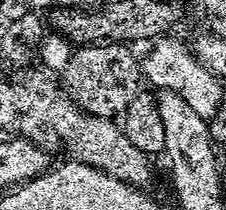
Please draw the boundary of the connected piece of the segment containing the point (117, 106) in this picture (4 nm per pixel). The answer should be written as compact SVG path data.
M123 43L84 45L72 52L67 68L62 70L61 85L84 112L97 117L118 118L141 92L141 65Z

